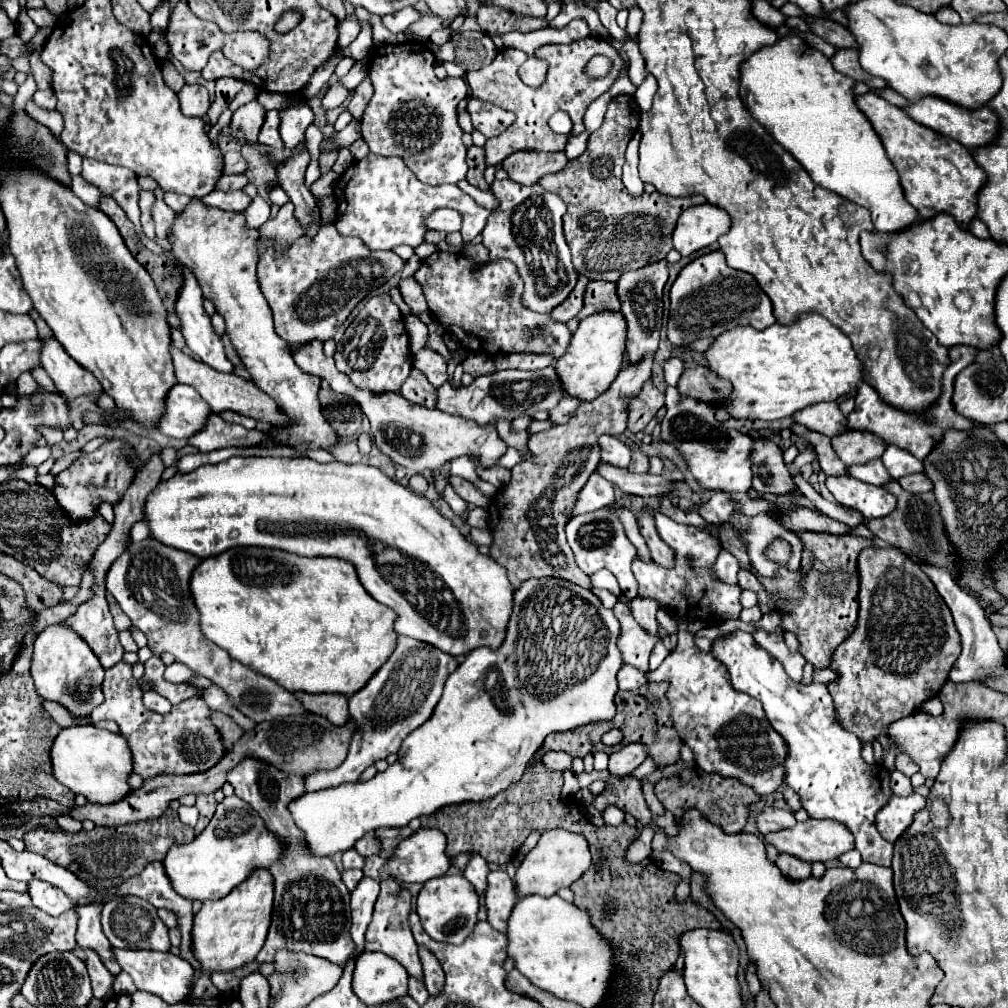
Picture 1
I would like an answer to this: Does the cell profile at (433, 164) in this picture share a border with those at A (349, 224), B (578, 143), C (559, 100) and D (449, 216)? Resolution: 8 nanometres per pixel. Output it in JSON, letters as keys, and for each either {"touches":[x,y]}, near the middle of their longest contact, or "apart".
{"A":{"touches":[411,170]},"B":"apart","C":{"touches":[467,86]},"D":"apart"}

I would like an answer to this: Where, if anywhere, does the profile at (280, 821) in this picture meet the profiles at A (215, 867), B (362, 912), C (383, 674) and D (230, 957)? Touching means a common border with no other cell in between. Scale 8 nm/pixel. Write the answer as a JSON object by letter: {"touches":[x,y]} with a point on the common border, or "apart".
{"A":{"touches":[264,826]},"B":{"touches":[351,924]},"C":{"touches":[304,784]},"D":{"touches":[271,916]}}

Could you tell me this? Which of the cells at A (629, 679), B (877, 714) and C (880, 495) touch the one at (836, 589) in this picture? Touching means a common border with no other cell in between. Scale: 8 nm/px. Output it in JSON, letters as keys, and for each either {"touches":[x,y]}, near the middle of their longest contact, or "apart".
{"A":"apart","B":{"touches":[858,603]},"C":"apart"}

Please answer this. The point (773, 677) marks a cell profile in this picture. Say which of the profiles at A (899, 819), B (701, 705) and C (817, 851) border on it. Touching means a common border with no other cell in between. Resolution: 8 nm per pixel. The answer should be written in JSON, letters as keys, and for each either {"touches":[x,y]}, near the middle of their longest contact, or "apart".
{"A":{"touches":[876,825]},"B":{"touches":[762,708]},"C":{"touches":[838,822]}}

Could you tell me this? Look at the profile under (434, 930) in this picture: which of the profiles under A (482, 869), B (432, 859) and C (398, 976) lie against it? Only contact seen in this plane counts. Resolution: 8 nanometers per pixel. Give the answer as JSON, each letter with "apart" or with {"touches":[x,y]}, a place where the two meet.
{"A":{"touches":[471,885]},"B":{"touches":[434,878]},"C":"apart"}

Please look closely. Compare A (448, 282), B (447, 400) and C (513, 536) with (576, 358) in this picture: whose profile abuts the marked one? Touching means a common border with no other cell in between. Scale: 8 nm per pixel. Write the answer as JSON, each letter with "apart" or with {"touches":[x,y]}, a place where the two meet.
{"A":{"touches":[566,347]},"B":{"touches":[559,380]},"C":{"touches":[605,390]}}

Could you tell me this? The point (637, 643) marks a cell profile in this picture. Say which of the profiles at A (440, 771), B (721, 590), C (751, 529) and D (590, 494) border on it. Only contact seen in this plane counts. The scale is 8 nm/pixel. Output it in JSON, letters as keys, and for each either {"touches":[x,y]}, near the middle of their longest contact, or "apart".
{"A":{"touches":[619,636]},"B":"apart","C":"apart","D":"apart"}

